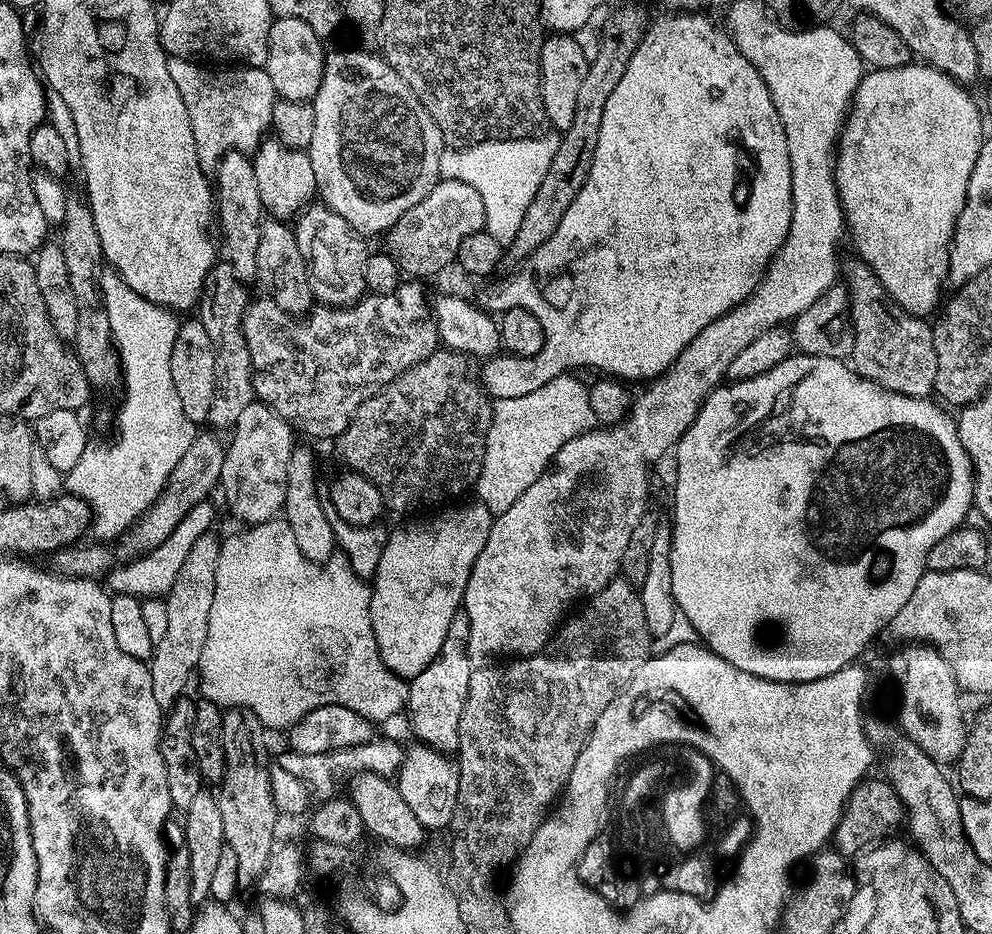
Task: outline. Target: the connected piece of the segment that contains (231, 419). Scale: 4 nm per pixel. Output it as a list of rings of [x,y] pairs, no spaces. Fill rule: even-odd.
[[[217,262],[206,274],[204,289],[198,305],[198,319],[206,326],[206,334],[214,346],[214,398],[210,402],[207,423],[213,429],[231,430],[235,428],[242,410],[254,402],[256,391],[252,385],[250,350],[246,346],[246,334],[242,334],[242,318],[248,308],[249,285],[238,274],[230,262]],[[224,263],[224,264],[223,264]],[[213,424],[213,425],[212,425]]]

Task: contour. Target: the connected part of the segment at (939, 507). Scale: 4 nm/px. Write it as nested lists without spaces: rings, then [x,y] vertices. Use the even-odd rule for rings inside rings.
[[[793,354],[778,366],[771,368],[766,374],[751,376],[748,380],[724,382],[721,383],[719,388],[715,388],[705,398],[704,404],[694,418],[694,422],[690,422],[690,426],[682,434],[679,444],[674,449],[674,457],[676,456],[676,493],[672,496],[672,521],[670,521],[672,547],[667,549],[666,552],[668,572],[672,575],[672,596],[676,599],[677,606],[680,607],[677,608],[679,615],[690,618],[697,637],[702,641],[704,647],[710,649],[714,654],[726,658],[726,662],[738,666],[738,670],[746,670],[746,674],[754,674],[763,680],[773,680],[783,684],[801,684],[818,678],[826,678],[838,670],[847,668],[849,664],[859,661],[861,659],[859,656],[863,654],[864,647],[883,628],[885,631],[891,625],[894,614],[898,614],[898,610],[902,610],[902,606],[906,606],[910,594],[914,594],[914,586],[918,586],[918,582],[923,578],[927,569],[927,555],[930,554],[931,547],[956,528],[961,527],[965,523],[964,515],[968,511],[970,513],[973,511],[976,482],[972,459],[968,457],[968,451],[964,449],[960,436],[956,433],[955,419],[951,415],[948,417],[943,410],[945,411],[935,399],[889,392],[880,384],[862,378],[845,361],[826,358],[825,356]]]

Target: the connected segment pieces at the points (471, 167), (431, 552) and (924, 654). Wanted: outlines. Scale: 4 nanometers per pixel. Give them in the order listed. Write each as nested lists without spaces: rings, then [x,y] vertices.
[[[529,138],[526,140],[487,140],[468,148],[445,147],[439,156],[441,179],[454,180],[473,186],[482,194],[482,206],[486,206],[485,229],[505,246],[514,242],[522,218],[526,218],[526,208],[538,194],[546,170],[556,153],[553,141]]]
[[[471,503],[460,504],[449,512],[440,512],[425,520],[412,520],[401,528],[393,527],[382,550],[382,558],[378,558],[378,570],[370,581],[370,622],[374,626],[374,638],[380,647],[382,662],[386,662],[391,672],[405,678],[422,674],[422,670],[426,670],[442,650],[446,630],[450,630],[454,614],[461,611],[464,603],[464,591],[474,570],[474,562],[478,554],[482,554],[486,538],[490,538],[494,519],[492,512],[486,510],[484,504]]]
[[[908,642],[888,660],[888,680],[892,683],[892,704],[896,707],[899,731],[941,766],[955,765],[968,743],[969,725],[960,709],[961,693],[952,677],[952,668],[931,644]]]

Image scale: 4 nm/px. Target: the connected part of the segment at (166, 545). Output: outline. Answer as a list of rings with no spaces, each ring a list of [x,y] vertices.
[[[208,502],[196,504],[188,511],[186,518],[182,518],[182,522],[178,522],[178,526],[170,534],[170,538],[166,538],[156,548],[132,558],[136,560],[130,561],[125,568],[113,567],[110,572],[110,577],[112,576],[111,591],[141,598],[167,597],[168,591],[174,586],[174,578],[178,578],[178,570],[182,570],[182,562],[186,562],[186,554],[190,554],[190,546],[194,546],[194,542],[198,542],[198,538],[209,535],[211,528],[208,527],[211,526],[212,519],[216,516],[215,510],[210,505],[211,503]]]

